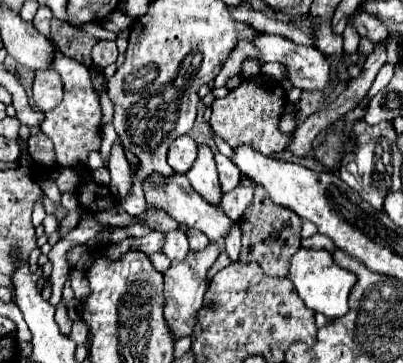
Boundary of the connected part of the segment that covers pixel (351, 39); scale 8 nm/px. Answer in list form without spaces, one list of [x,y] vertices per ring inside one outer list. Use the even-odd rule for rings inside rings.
[[[352,23],[346,25],[342,37],[344,37],[344,53],[356,53],[356,49],[358,49],[358,41],[360,41],[360,35],[358,35],[358,31],[354,29]]]

